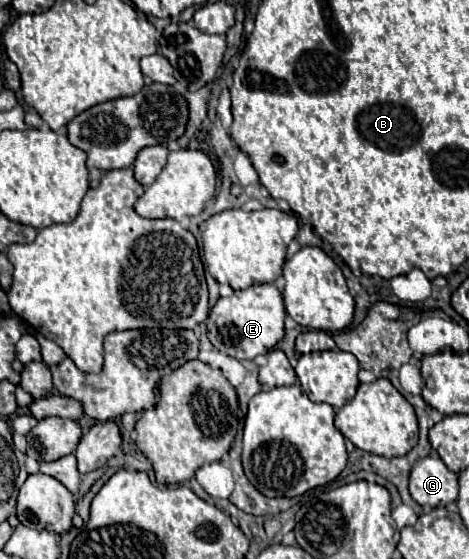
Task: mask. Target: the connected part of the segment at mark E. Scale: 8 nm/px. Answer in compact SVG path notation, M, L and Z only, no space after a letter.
M258 284L240 290L240 296L220 298L212 308L206 324L208 338L220 350L238 360L252 360L258 354L268 354L284 338L284 302L274 284Z

